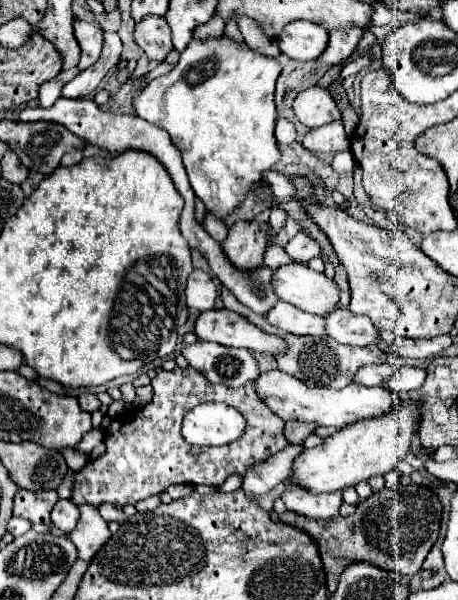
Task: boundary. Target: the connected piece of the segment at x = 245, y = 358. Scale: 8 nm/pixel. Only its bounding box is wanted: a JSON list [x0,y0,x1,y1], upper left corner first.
[181,340,261,388]

